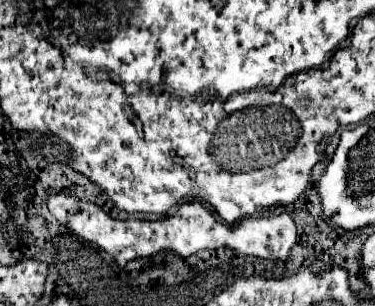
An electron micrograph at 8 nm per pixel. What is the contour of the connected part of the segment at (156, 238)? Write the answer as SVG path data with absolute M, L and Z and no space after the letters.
M65 193L51 195L47 199L47 207L59 219L59 223L67 225L79 237L99 245L103 251L113 255L119 267L125 267L127 261L133 261L137 257L149 257L159 251L175 251L181 257L189 257L203 249L223 249L223 247L261 259L287 259L291 247L297 243L297 227L289 213L281 213L275 217L251 217L235 225L225 225L217 221L207 207L193 201L193 203L183 203L179 215L171 215L163 221L139 221L139 219L119 221L111 219L99 205Z

